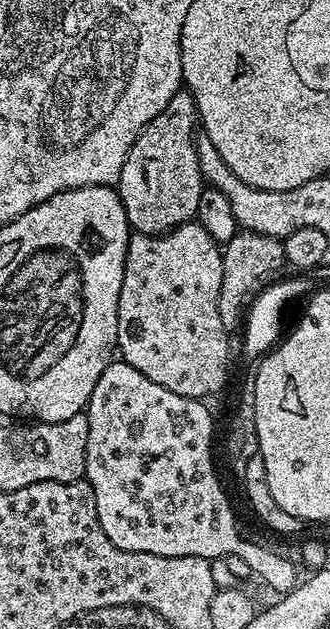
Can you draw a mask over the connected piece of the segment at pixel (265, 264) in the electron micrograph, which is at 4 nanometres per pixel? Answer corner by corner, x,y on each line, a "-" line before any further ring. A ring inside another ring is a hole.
238,231
230,241
224,242
221,258
223,259
223,283
219,287
217,300
219,319
223,319
225,329
233,331
236,330
237,324
237,328
242,324
247,310
256,297
286,272
285,242
280,237

